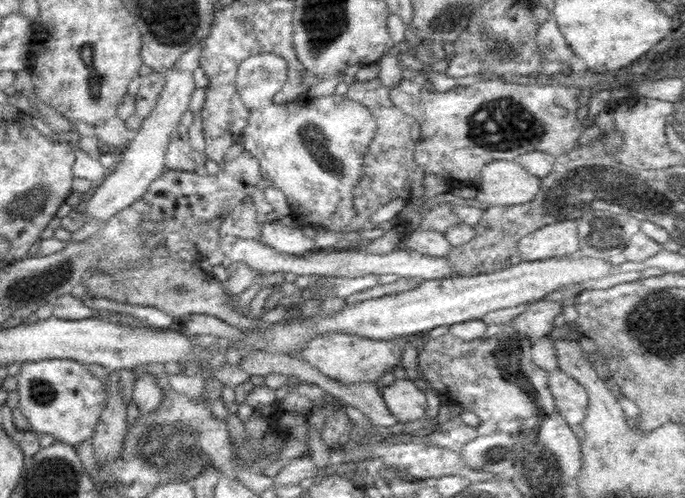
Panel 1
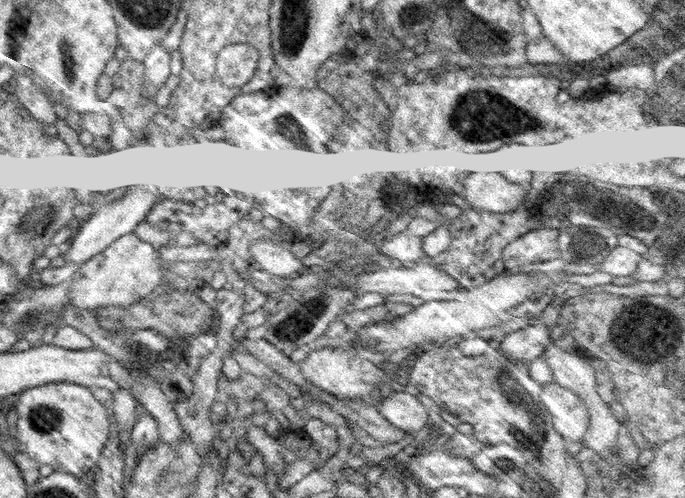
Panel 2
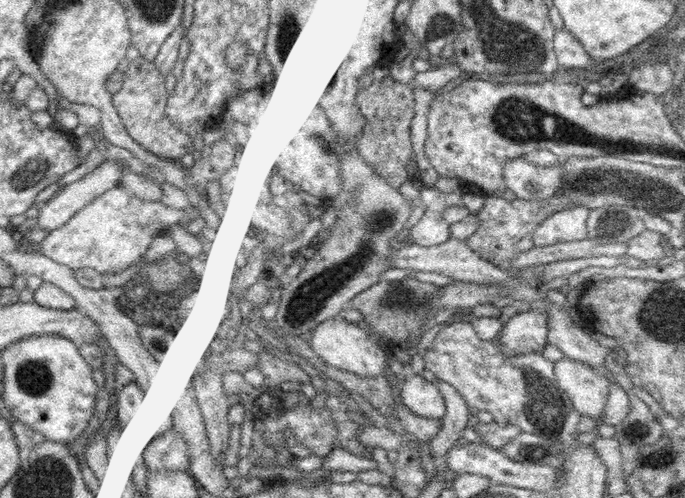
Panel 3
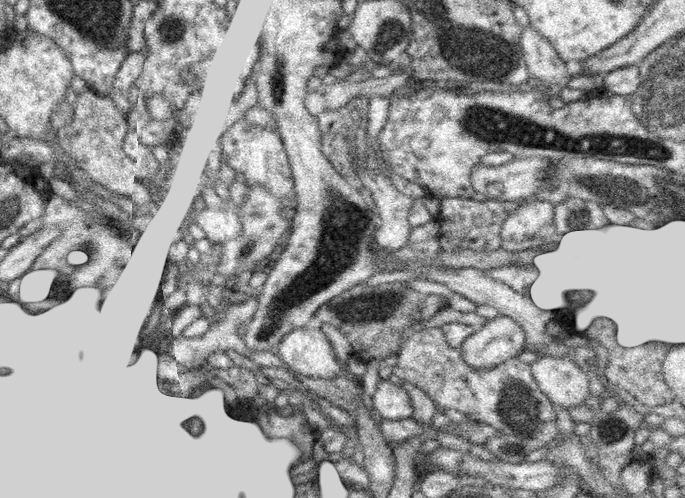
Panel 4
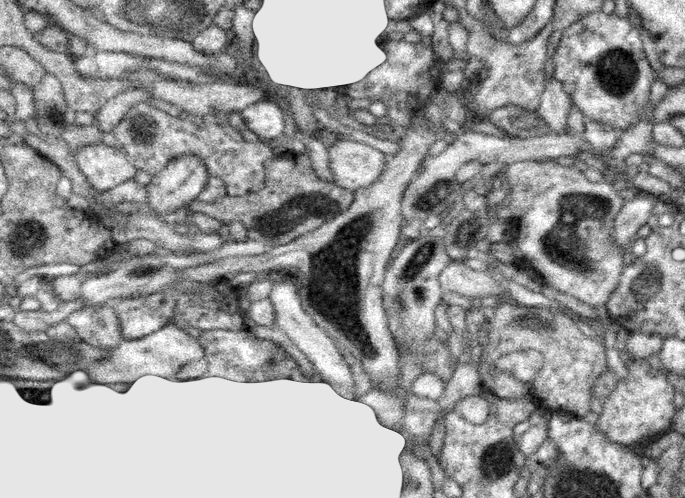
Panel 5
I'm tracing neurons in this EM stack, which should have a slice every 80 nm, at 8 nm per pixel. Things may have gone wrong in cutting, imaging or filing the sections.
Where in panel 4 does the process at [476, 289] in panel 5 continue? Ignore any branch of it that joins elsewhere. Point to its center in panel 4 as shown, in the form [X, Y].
[219, 226]

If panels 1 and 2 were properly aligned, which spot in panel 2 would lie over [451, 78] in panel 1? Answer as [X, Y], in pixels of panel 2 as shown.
[431, 68]

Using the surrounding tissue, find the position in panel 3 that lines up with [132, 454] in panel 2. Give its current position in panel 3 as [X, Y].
[122, 415]

